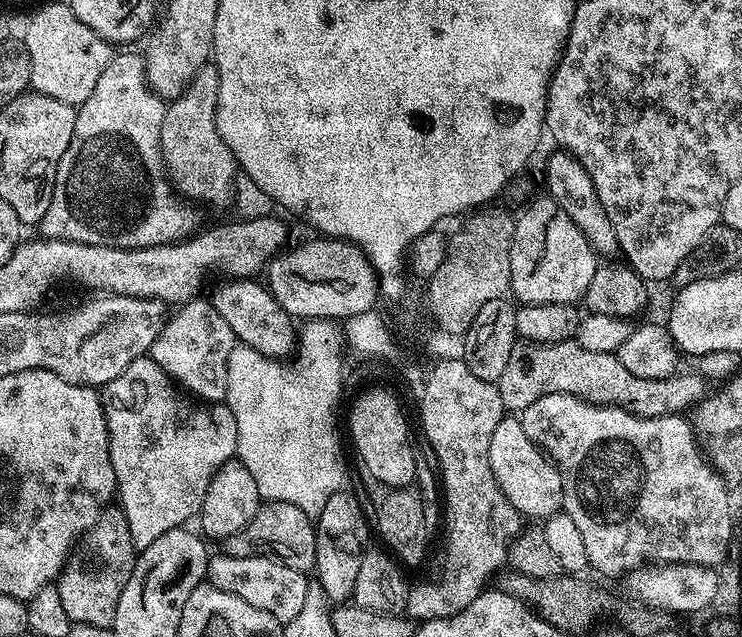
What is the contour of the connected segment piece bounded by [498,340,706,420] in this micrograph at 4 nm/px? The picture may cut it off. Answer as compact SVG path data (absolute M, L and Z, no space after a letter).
M520 340L510 350L510 359L506 361L506 370L502 370L502 378L498 382L502 402L509 413L518 414L538 402L538 398L546 398L546 394L570 394L591 404L599 404L606 408L625 408L636 416L649 420L659 416L679 416L695 409L701 400L705 399L706 381L695 371L677 370L670 378L638 378L618 362L615 354L594 354L594 350L586 350L575 340L558 342L557 344L538 344L534 340Z

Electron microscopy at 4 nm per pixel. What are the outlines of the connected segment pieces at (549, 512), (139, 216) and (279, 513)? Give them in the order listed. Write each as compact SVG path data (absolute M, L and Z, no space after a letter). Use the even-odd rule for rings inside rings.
M505 415L494 430L494 438L490 438L490 468L494 470L496 481L502 486L506 498L520 511L521 517L533 516L536 519L533 521L543 522L563 509L564 483L560 469L552 463L548 453L543 448L539 448L534 441L526 436L526 430L522 430L519 419L515 415Z
M136 50L113 55L90 98L76 108L74 138L58 162L50 210L38 225L45 237L145 248L187 240L201 227L197 205L178 195L165 167L161 149L165 101L148 84L144 56L132 51Z
M264 502L254 518L226 541L226 552L234 558L273 556L286 566L308 574L316 566L316 525L313 517L302 514L302 510L290 506L290 502Z

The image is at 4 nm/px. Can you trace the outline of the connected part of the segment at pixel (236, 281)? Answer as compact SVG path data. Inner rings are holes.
M224 278L221 280L223 280L221 284L210 293L210 299L214 310L218 310L218 314L222 314L223 320L230 325L230 330L234 330L237 341L267 356L280 358L287 355L284 353L287 351L289 353L293 349L296 340L295 329L293 328L292 330L294 320L275 301L274 294L271 293L271 290L256 278Z

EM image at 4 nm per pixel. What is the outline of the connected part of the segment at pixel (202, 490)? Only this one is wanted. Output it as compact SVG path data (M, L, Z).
M148 354L130 362L130 366L126 366L118 378L103 385L100 392L106 414L111 462L116 475L118 504L120 500L119 507L126 518L126 526L130 526L130 538L138 550L162 538L166 530L187 525L187 520L199 513L214 474L218 474L220 467L236 456L238 422L234 422L234 414L227 403L197 402L192 398L183 400L179 394L174 381Z

